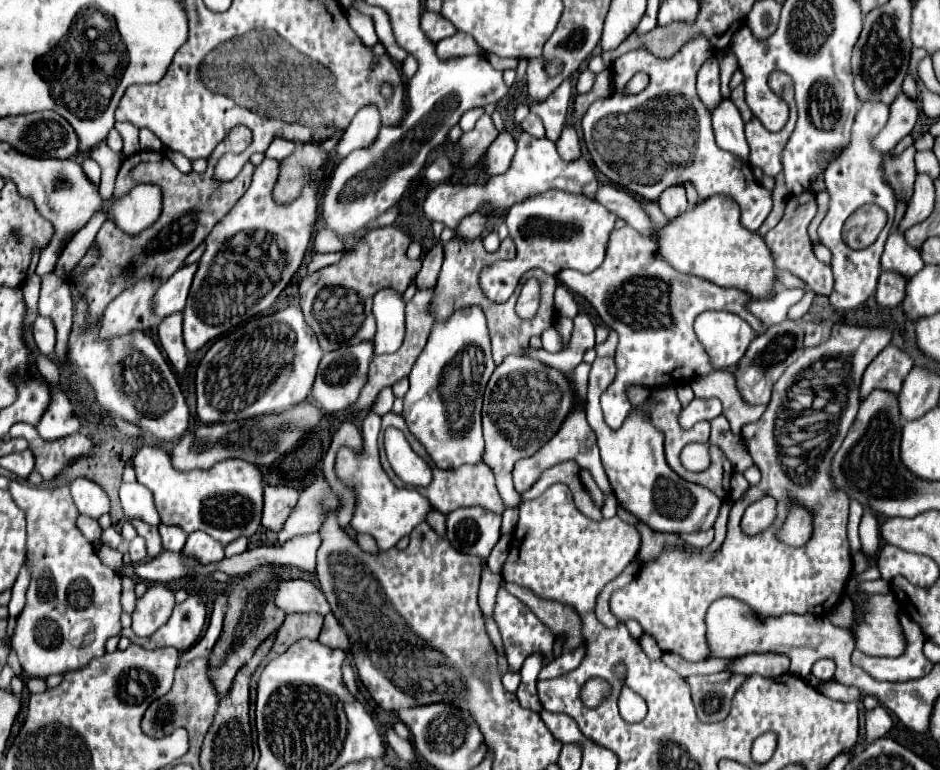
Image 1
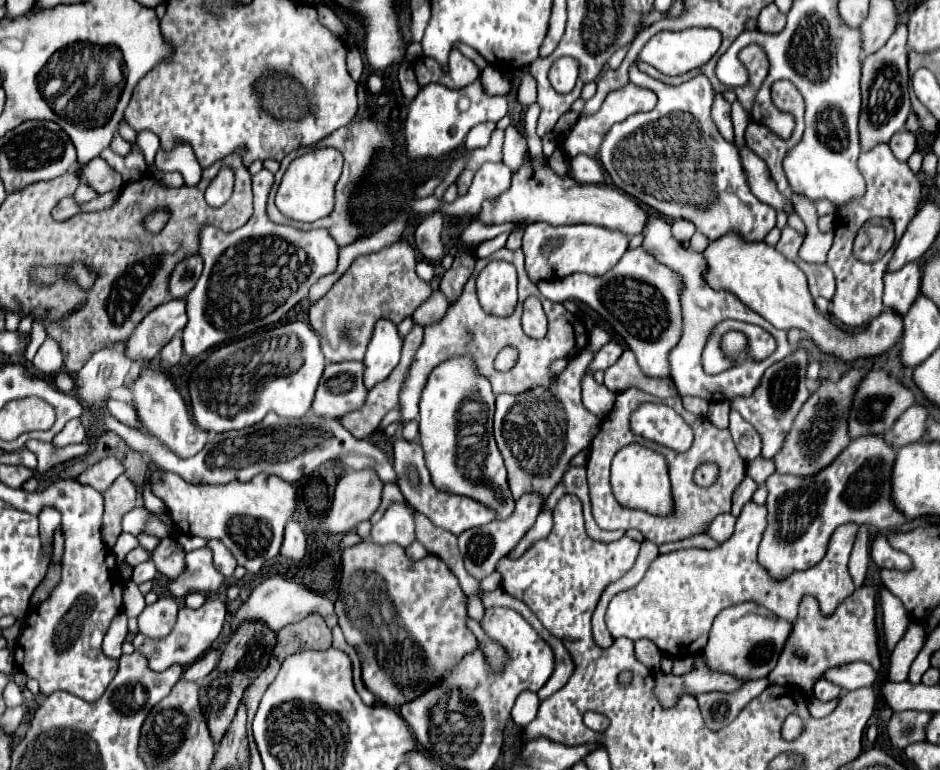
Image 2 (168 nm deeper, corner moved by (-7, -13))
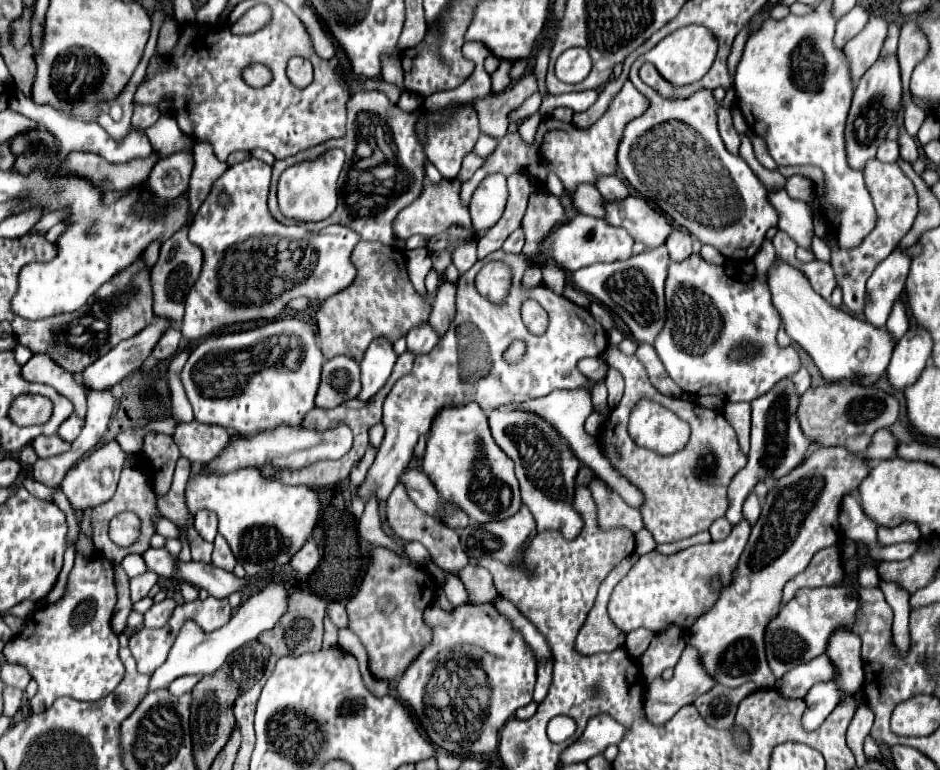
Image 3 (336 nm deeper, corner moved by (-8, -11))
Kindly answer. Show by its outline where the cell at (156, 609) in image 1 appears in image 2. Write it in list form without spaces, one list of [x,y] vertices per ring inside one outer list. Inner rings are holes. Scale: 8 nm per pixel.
[[[162,596],[154,604],[146,606],[138,616],[140,634],[150,636],[152,640],[168,636],[174,628],[174,620],[178,614],[178,604],[172,596]]]

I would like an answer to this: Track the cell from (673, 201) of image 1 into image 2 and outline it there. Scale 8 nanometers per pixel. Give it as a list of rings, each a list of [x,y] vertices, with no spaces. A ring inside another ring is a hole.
[[[678,218],[678,220],[674,220],[674,224],[672,224],[672,236],[674,236],[678,242],[690,240],[694,232],[696,232],[696,228],[694,228],[694,224],[690,224],[690,220]]]

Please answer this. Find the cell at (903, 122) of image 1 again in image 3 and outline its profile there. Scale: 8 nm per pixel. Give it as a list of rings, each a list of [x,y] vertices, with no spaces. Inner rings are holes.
[[[893,140],[893,142],[883,142],[877,150],[877,158],[881,162],[895,162],[899,158],[899,144]]]

